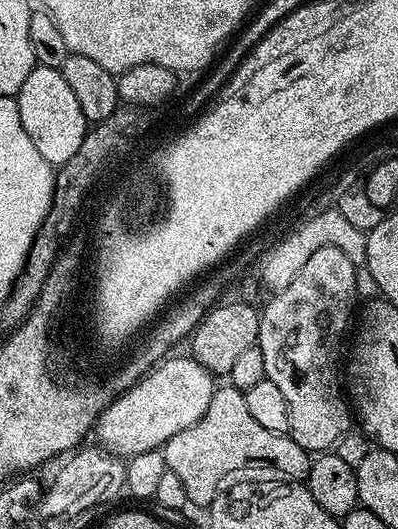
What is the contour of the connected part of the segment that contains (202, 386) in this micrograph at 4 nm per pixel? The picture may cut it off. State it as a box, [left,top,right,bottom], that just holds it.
[94,356,214,456]

